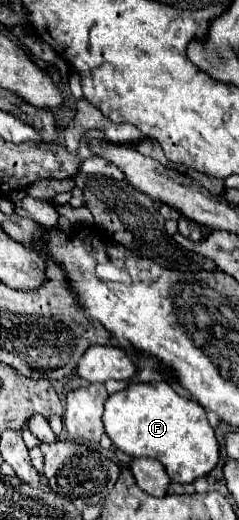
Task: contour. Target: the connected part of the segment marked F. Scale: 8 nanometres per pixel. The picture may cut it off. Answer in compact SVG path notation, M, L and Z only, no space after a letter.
M167 381L131 383L127 389L111 395L103 413L105 433L113 445L131 457L153 457L163 463L171 481L193 483L209 475L219 463L219 441L207 421L205 409L177 395Z

